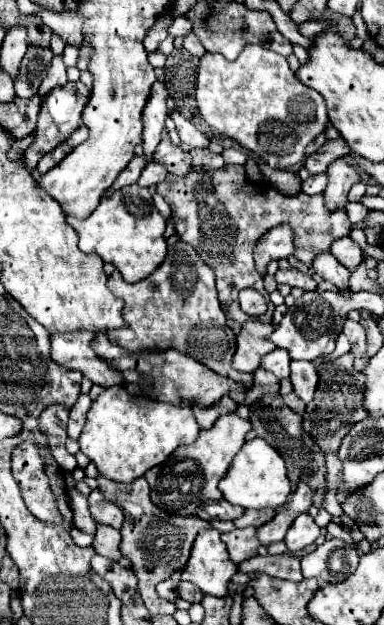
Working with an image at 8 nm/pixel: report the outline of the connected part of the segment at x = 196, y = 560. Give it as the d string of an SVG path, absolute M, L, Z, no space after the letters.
M206 529L196 537L196 543L192 547L192 555L188 565L182 571L182 581L194 583L202 593L214 595L214 597L226 597L228 595L228 583L238 573L238 565L230 561L226 545L220 541L220 533L216 529Z

